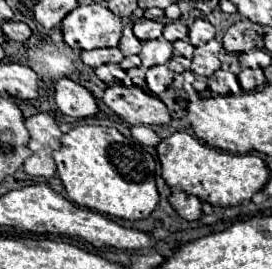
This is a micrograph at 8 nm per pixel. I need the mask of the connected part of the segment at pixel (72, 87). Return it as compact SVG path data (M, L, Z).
M61 78L55 84L55 104L65 116L73 118L87 118L97 112L93 94L69 78Z

